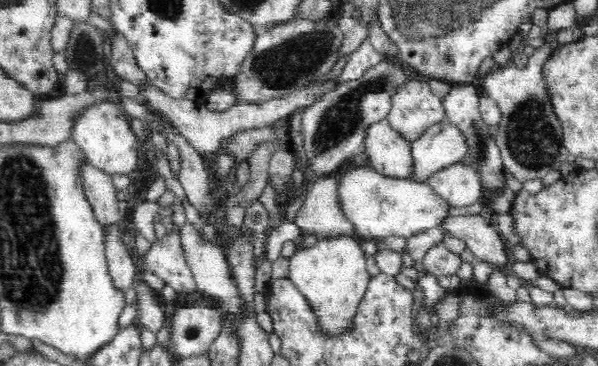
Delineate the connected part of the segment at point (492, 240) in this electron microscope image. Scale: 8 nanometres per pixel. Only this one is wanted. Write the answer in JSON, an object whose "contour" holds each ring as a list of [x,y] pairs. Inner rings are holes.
{"contour":[[[451,216],[443,225],[451,237],[457,237],[473,252],[476,261],[485,261],[494,269],[509,267],[505,243],[490,223],[477,216]]]}

